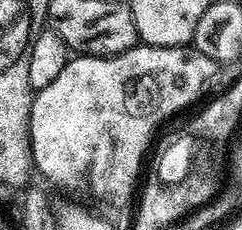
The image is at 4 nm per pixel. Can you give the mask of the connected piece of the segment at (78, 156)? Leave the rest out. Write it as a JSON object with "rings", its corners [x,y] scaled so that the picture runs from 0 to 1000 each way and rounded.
{"rings":[[[566,187],[545,213],[467,248],[302,243],[223,348],[136,417],[124,587],[145,730],[198,770],[331,770],[347,752],[360,813],[388,817],[393,843],[500,874],[545,861],[570,822],[562,783],[579,770],[595,661],[649,543],[719,504],[740,474],[802,452],[893,300],[897,265],[777,196],[653,204]]]}

